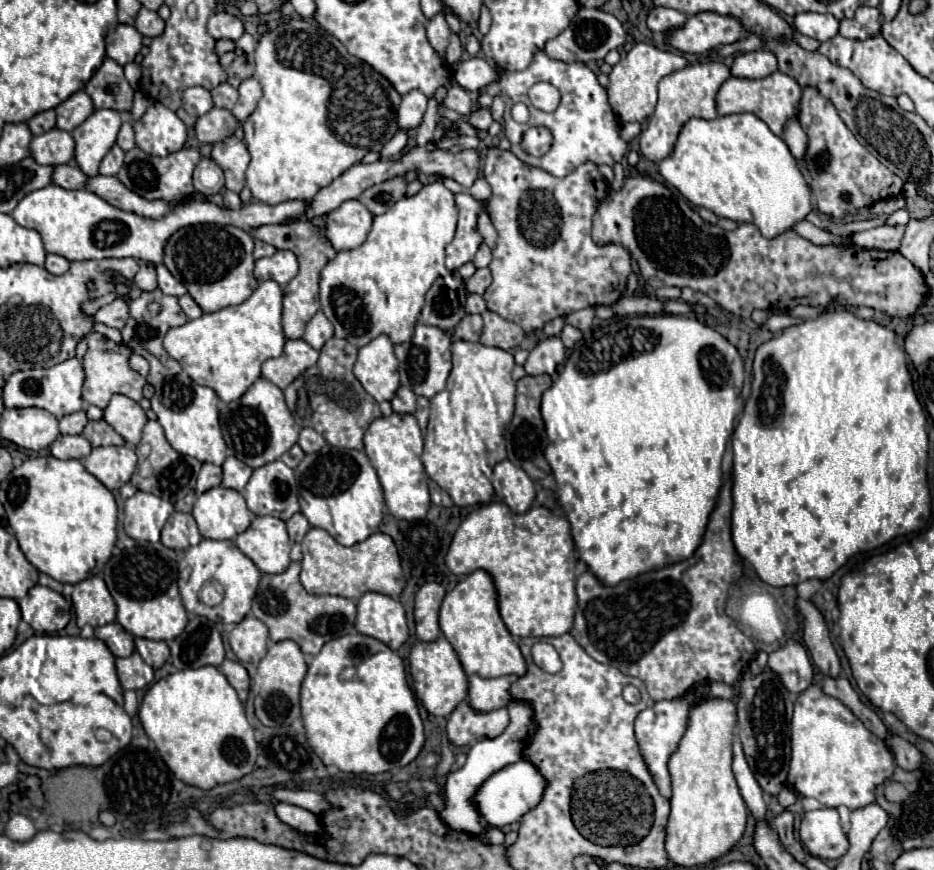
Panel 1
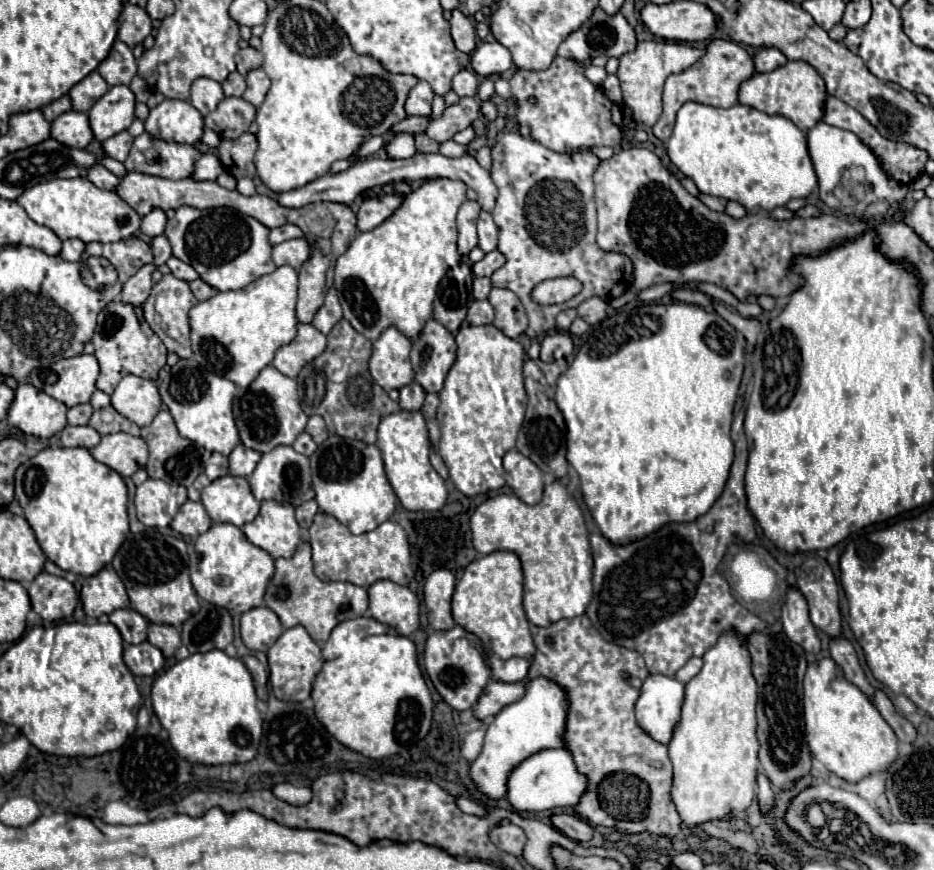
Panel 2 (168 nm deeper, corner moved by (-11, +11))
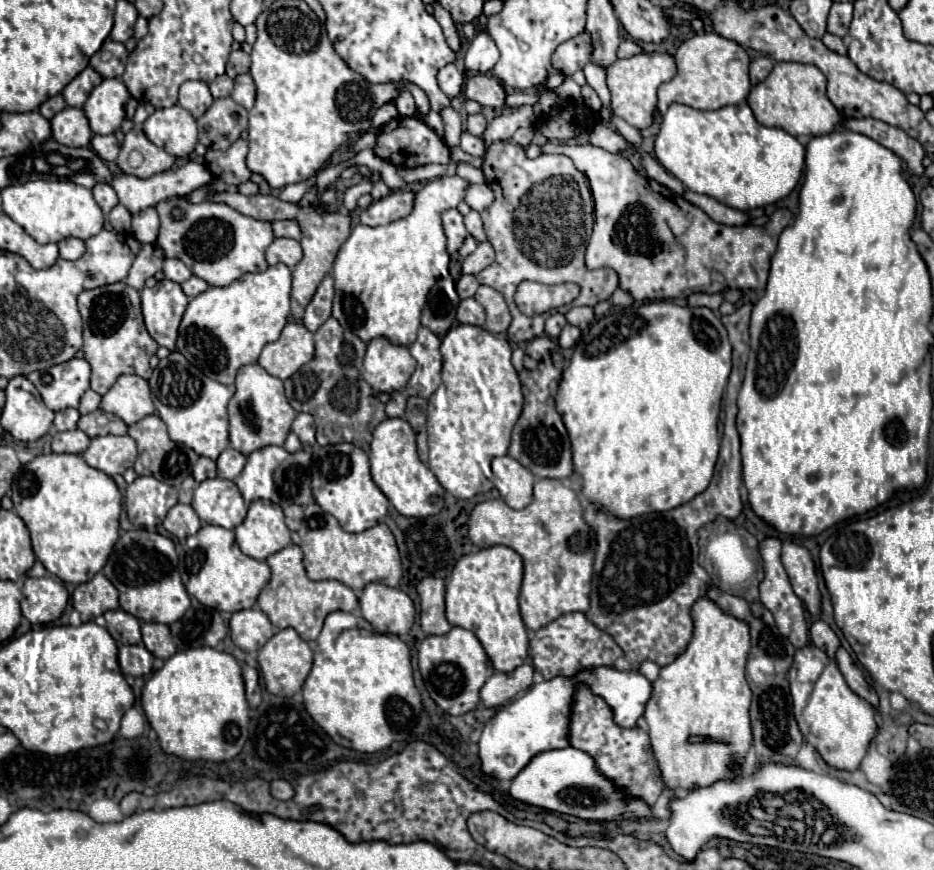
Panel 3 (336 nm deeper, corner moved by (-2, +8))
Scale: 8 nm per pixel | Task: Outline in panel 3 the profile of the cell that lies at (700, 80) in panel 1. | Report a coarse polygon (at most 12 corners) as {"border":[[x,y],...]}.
{"border":[[714,30],[682,42],[658,88],[658,132],[672,102],[746,102],[750,54]]}

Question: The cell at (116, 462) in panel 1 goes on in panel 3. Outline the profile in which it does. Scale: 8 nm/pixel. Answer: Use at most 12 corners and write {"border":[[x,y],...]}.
{"border":[[96,436],[82,454],[108,476],[124,474],[138,456],[130,436]]}

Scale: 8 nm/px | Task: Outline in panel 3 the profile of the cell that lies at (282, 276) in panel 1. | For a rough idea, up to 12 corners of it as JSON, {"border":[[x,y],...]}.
{"border":[[276,238],[266,250],[270,266],[294,268],[302,260],[300,242]]}

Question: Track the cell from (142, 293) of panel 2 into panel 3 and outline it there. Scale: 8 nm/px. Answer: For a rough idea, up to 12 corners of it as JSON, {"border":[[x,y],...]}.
{"border":[[142,244],[124,282],[142,290],[162,270],[164,252]]}

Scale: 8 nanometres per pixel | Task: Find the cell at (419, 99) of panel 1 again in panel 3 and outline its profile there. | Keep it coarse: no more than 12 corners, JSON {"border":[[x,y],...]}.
{"border":[[408,90],[396,98],[400,116],[414,116],[416,104]]}

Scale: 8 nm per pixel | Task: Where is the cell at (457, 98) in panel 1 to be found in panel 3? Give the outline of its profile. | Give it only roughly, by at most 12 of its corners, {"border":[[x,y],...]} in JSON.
{"border":[[446,64],[438,70],[438,86],[448,98],[462,92],[464,74]]}

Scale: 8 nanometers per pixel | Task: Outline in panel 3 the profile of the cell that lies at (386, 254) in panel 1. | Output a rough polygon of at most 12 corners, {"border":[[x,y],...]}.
{"border":[[440,176],[408,218],[352,228],[332,316],[410,346],[450,276],[442,212],[470,182]]}

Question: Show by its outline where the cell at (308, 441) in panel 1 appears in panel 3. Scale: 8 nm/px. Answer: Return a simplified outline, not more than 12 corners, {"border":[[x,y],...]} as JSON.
{"border":[[298,414],[292,432],[302,444],[314,446],[314,418]]}

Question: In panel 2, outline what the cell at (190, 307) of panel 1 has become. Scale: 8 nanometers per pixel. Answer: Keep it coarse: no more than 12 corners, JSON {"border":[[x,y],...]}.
{"border":[[201,279],[191,281],[193,295],[199,301],[211,299],[217,293]]}

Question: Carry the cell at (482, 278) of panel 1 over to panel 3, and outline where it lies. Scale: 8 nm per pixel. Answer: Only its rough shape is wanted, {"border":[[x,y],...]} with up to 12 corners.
{"border":[[490,242],[464,258],[462,274],[478,274],[494,262]]}

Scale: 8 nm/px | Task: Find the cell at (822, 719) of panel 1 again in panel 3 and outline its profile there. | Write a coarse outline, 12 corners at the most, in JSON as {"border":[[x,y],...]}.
{"border":[[814,644],[796,650],[790,692],[804,740],[856,770],[874,708]]}

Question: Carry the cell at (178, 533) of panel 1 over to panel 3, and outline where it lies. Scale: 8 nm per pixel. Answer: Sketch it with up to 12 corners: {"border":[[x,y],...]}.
{"border":[[190,504],[170,508],[164,528],[184,540],[200,530]]}

